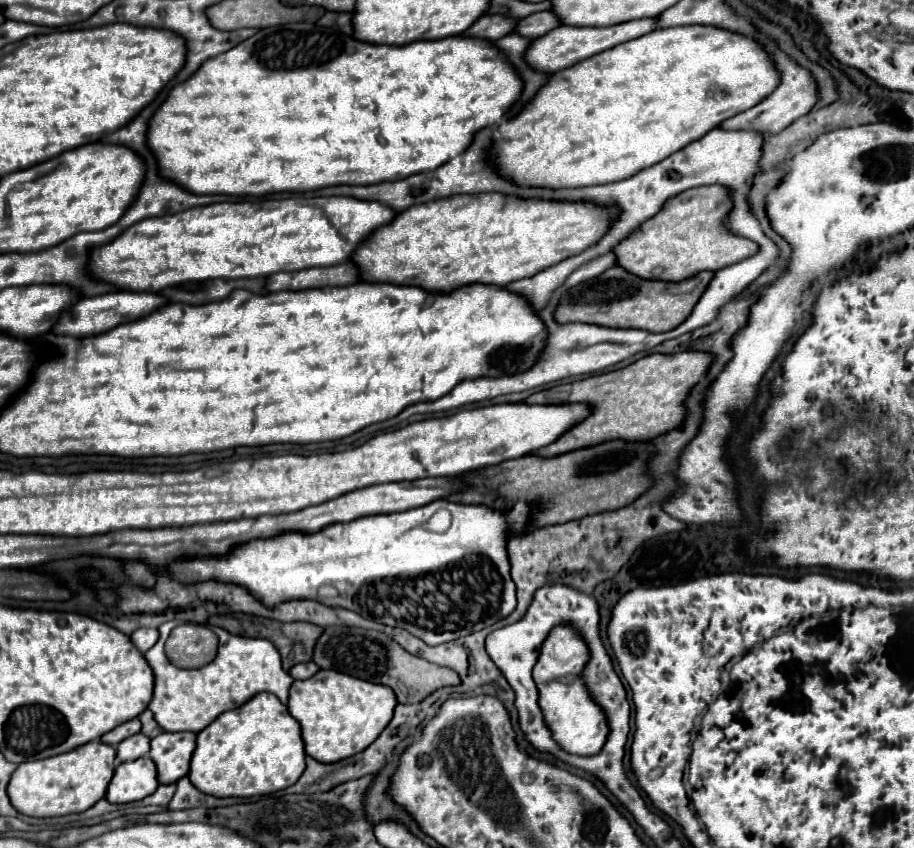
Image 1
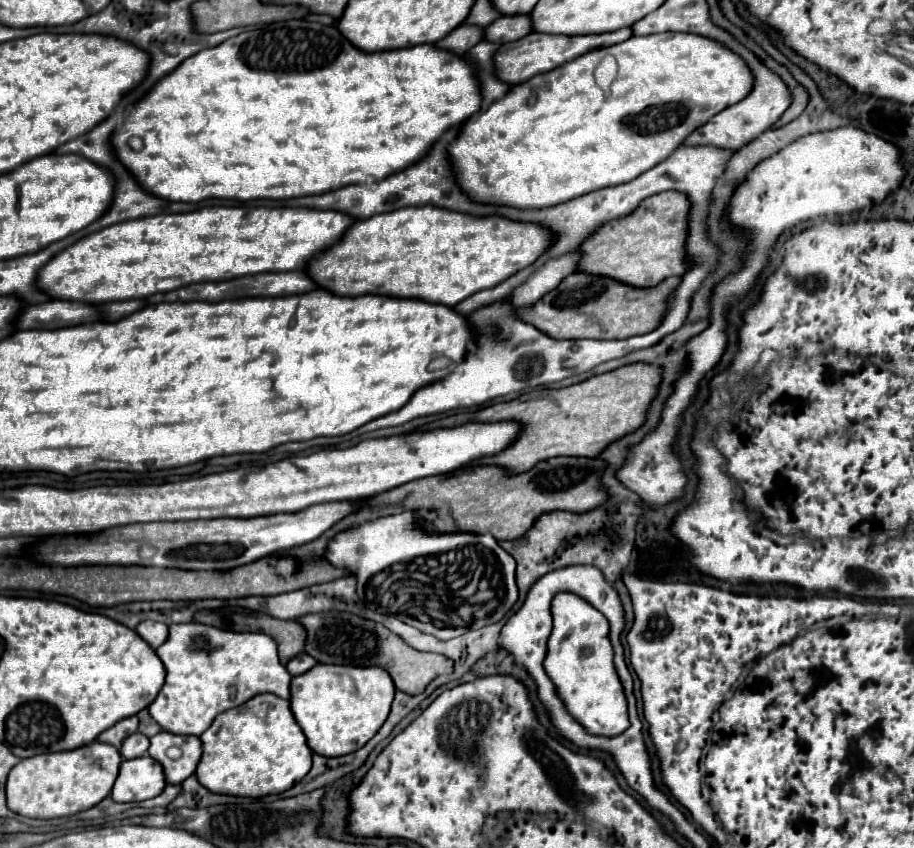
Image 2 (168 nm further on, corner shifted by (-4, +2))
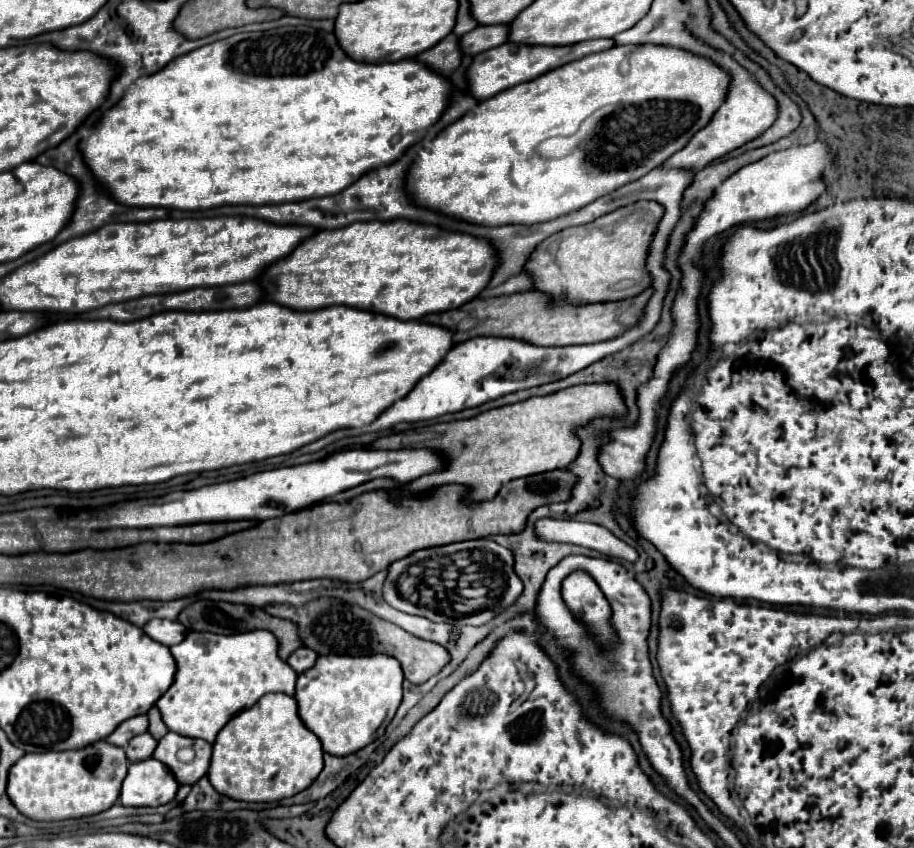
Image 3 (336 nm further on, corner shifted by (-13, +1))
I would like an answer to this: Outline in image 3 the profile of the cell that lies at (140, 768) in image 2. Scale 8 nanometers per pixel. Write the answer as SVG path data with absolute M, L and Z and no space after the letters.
M155 758L129 764L119 802L123 806L161 806L175 798L179 784L173 772Z

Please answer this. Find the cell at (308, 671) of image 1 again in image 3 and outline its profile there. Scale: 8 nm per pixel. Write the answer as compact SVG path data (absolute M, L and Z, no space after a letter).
M299 648L295 654L291 654L289 656L289 666L293 666L293 670L297 672L297 674L301 674L301 672L305 672L305 670L309 670L309 668L313 668L315 666L315 662L317 662L317 652L313 652L313 650L309 650L309 648Z

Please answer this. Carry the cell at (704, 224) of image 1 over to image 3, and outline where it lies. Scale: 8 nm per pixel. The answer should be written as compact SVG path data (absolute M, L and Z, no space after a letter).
M641 200L589 224L565 228L537 246L531 254L529 266L525 268L533 274L537 290L559 294L563 296L561 300L609 302L633 298L647 290L653 282L653 276L647 270L647 256L663 214L665 208L661 204Z

